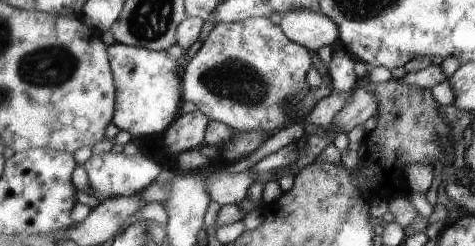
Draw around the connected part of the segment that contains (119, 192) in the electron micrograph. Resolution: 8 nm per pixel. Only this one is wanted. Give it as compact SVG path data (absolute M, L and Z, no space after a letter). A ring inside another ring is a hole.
M111 151L93 154L85 161L84 166L90 181L91 195L101 202L112 197L133 196L137 192L141 192L147 185L153 183L163 171L162 165L158 164L157 160L145 155L143 152L137 152L132 156L123 154L123 152L114 154Z

